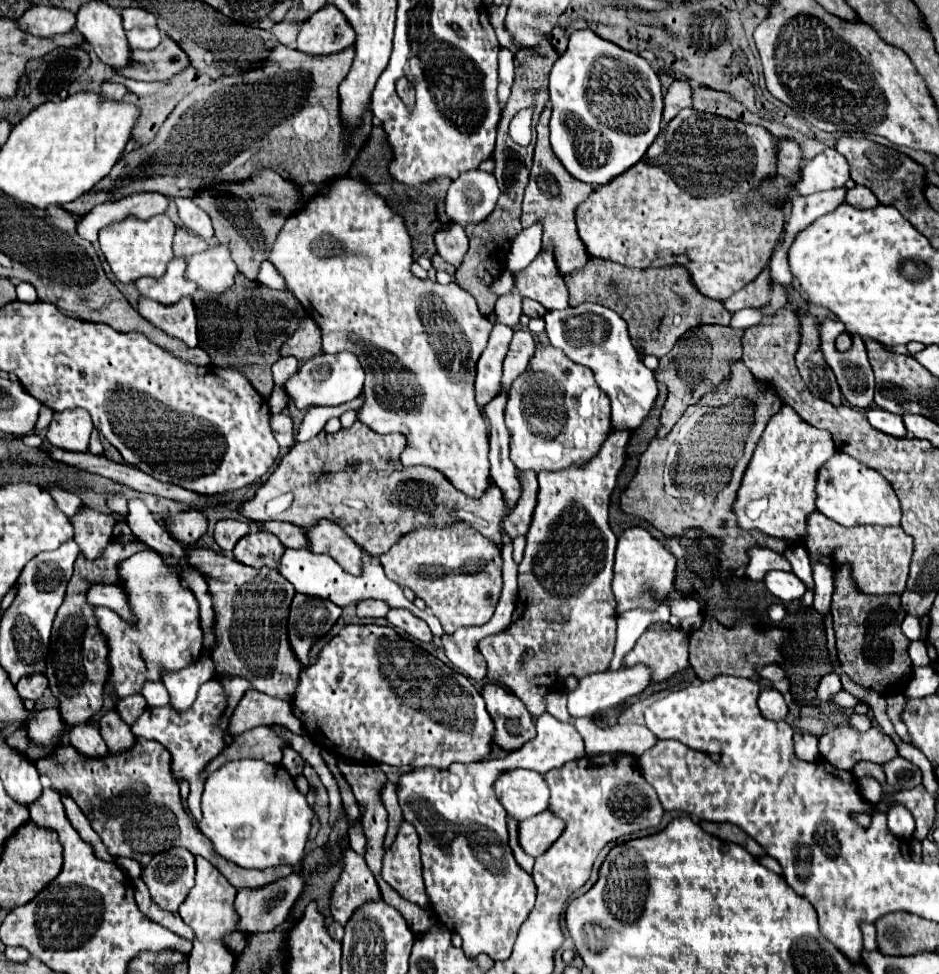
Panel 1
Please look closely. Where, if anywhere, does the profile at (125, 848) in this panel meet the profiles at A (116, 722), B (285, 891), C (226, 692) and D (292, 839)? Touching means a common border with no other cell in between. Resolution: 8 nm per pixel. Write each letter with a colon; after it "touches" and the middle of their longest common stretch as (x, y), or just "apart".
A: touches (124, 750)
B: touches (265, 885)
C: touches (167, 752)
D: touches (234, 862)

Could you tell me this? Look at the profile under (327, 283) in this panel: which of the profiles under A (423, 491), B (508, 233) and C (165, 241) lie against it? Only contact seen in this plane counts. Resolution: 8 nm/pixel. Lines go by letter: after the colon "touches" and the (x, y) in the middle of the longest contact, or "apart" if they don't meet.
A: touches (446, 479)
B: touches (471, 296)
C: apart

